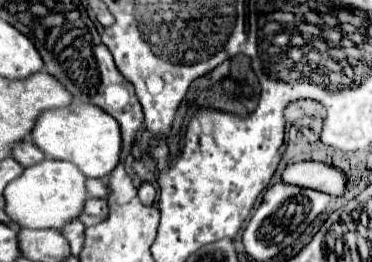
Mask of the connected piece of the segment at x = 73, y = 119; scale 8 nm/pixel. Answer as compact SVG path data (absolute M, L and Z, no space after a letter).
M78 100L66 108L42 112L32 130L32 140L48 158L74 162L88 178L108 178L110 172L118 166L122 152L118 122L102 108Z

